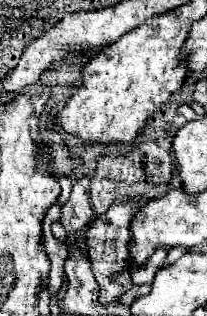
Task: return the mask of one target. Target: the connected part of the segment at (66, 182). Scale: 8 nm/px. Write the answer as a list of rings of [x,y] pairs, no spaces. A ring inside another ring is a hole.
[[[62,174],[62,176],[58,178],[58,182],[60,182],[60,186],[62,186],[62,192],[60,192],[58,202],[60,202],[60,204],[64,204],[64,202],[68,200],[68,196],[70,196],[70,190],[72,190],[72,186],[74,186],[74,180],[72,180],[70,176]]]

